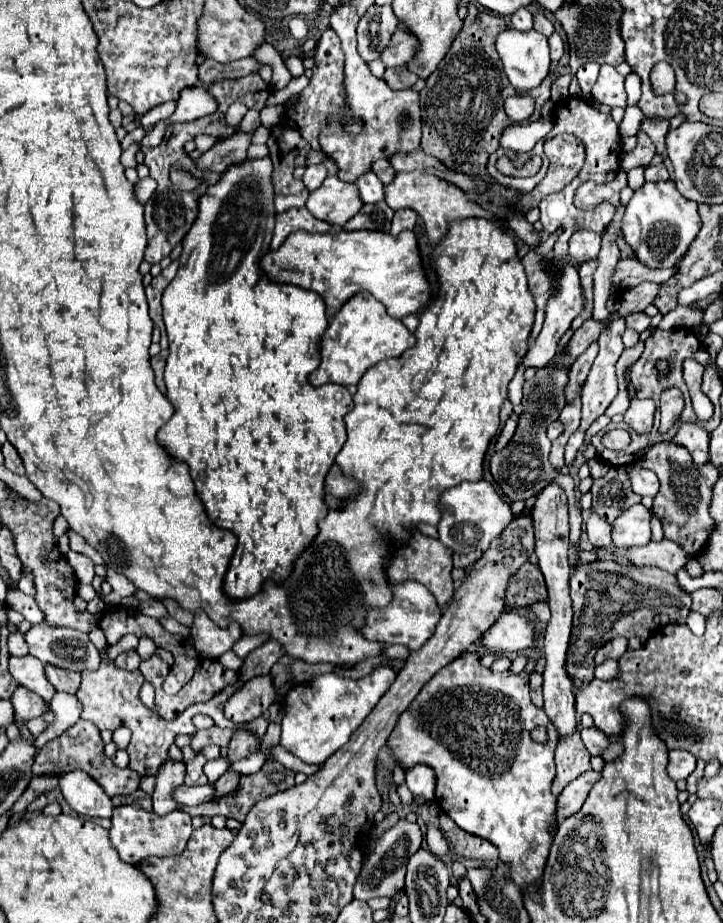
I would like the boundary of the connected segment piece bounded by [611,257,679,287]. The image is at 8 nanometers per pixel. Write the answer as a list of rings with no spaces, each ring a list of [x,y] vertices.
[[[633,257],[633,259],[625,259],[625,261],[617,263],[617,269],[615,269],[615,275],[611,281],[615,287],[619,287],[619,283],[627,283],[627,287],[635,287],[641,281],[663,283],[663,281],[671,279],[677,271],[679,271],[679,265],[669,267],[669,269],[653,269]]]

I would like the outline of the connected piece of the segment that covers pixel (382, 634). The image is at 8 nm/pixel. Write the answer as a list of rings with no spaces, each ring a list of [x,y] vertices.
[[[405,581],[393,587],[393,601],[383,611],[369,611],[367,613],[367,639],[379,639],[381,643],[401,643],[407,645],[411,651],[419,649],[433,633],[435,625],[441,619],[441,611],[435,603],[435,597],[427,591],[425,585],[415,581]]]

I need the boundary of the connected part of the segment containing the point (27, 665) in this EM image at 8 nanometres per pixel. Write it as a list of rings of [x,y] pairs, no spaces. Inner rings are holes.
[[[33,655],[11,657],[9,671],[11,671],[11,675],[15,677],[17,683],[21,683],[23,687],[35,691],[47,703],[47,711],[43,713],[43,719],[47,721],[47,727],[51,727],[55,715],[53,715],[53,711],[51,711],[49,705],[51,705],[51,699],[55,695],[55,687],[45,677],[45,663],[41,663]]]

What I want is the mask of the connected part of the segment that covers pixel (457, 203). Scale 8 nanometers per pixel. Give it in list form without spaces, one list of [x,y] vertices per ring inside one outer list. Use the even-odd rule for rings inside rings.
[[[421,171],[397,173],[397,177],[393,179],[393,183],[385,185],[385,201],[387,201],[389,207],[393,207],[393,211],[403,209],[403,207],[415,209],[415,211],[423,217],[427,237],[429,237],[431,241],[435,241],[435,243],[439,243],[439,241],[447,235],[449,223],[459,221],[459,219],[467,219],[467,217],[493,219],[501,229],[505,229],[499,217],[495,217],[493,213],[485,211],[479,203],[471,201],[457,185],[453,185],[453,183],[449,183],[449,181],[445,181],[445,179],[439,179],[439,177],[435,177],[435,175],[421,173]]]

